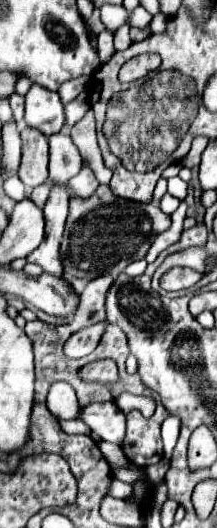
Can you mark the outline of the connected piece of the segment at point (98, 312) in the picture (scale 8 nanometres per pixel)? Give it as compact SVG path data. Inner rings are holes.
M106 274L106 276L100 276L100 278L90 280L86 284L86 288L82 290L84 300L80 302L80 306L76 310L76 316L70 318L70 322L66 326L56 328L58 338L62 338L62 342L68 340L80 328L86 328L86 326L92 326L92 324L98 324L98 322L106 320L104 300L106 300L106 290L110 288L110 282L112 282L112 276Z

